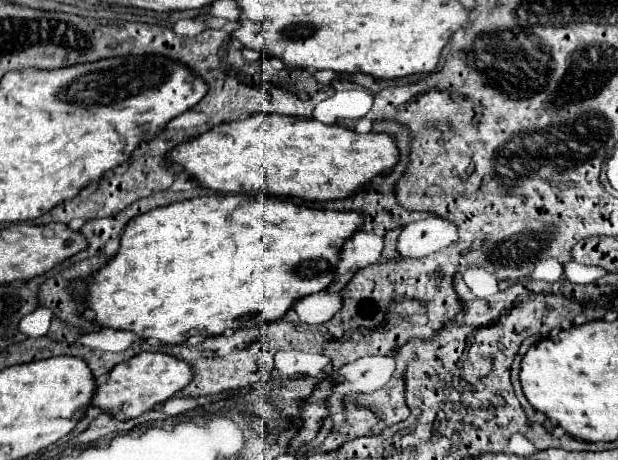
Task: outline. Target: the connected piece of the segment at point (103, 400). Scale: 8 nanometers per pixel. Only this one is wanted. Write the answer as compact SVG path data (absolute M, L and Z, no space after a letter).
M140 353L134 355L130 361L122 361L122 365L114 365L114 369L108 373L108 381L100 383L92 407L102 409L110 417L118 421L134 419L156 405L164 403L168 397L172 397L176 391L184 389L192 379L192 367L172 355L166 353Z

